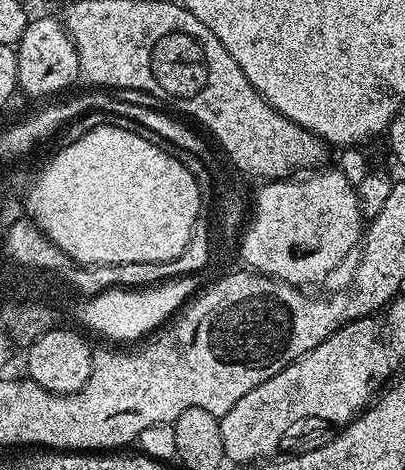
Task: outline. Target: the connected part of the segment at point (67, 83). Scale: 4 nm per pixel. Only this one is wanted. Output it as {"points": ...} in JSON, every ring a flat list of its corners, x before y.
{"points":[[41,16,30,19,27,30,23,30,23,38,16,44,17,61,19,62,19,74,17,75,17,87,23,93,29,96,51,96,53,98,56,92,61,92,64,88,72,86,81,76,81,67,79,66,79,54,75,50,73,40,65,30,65,25,60,19,53,16]]}

